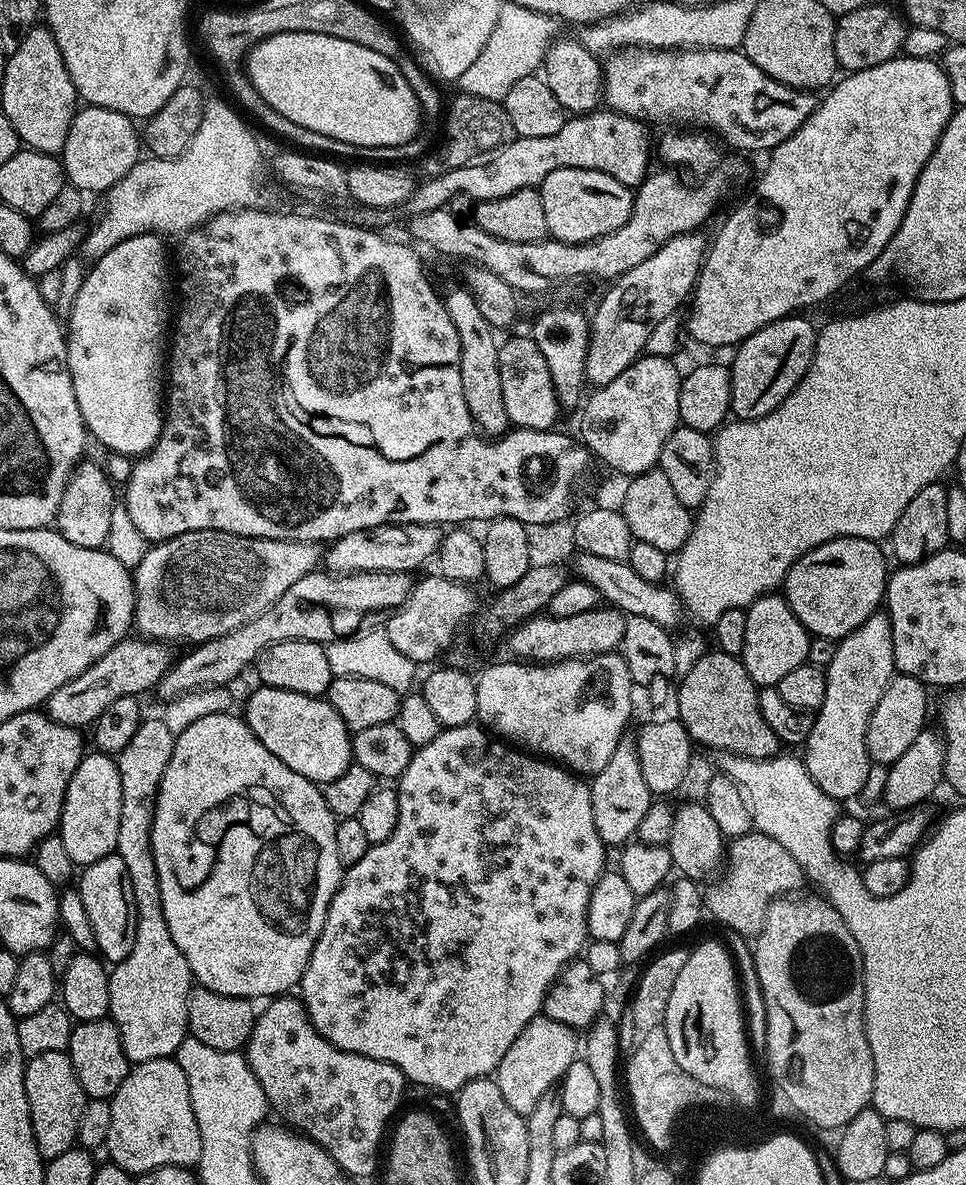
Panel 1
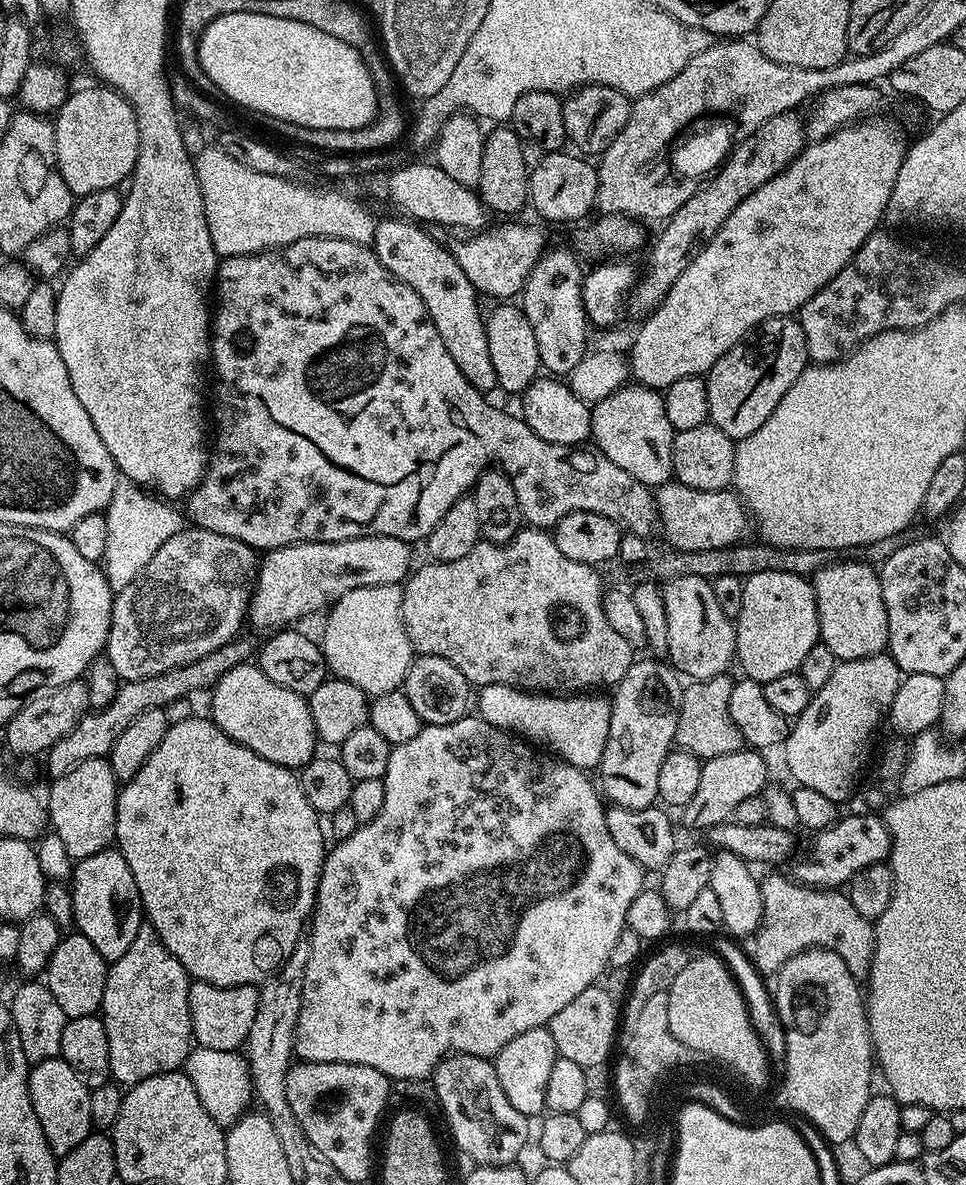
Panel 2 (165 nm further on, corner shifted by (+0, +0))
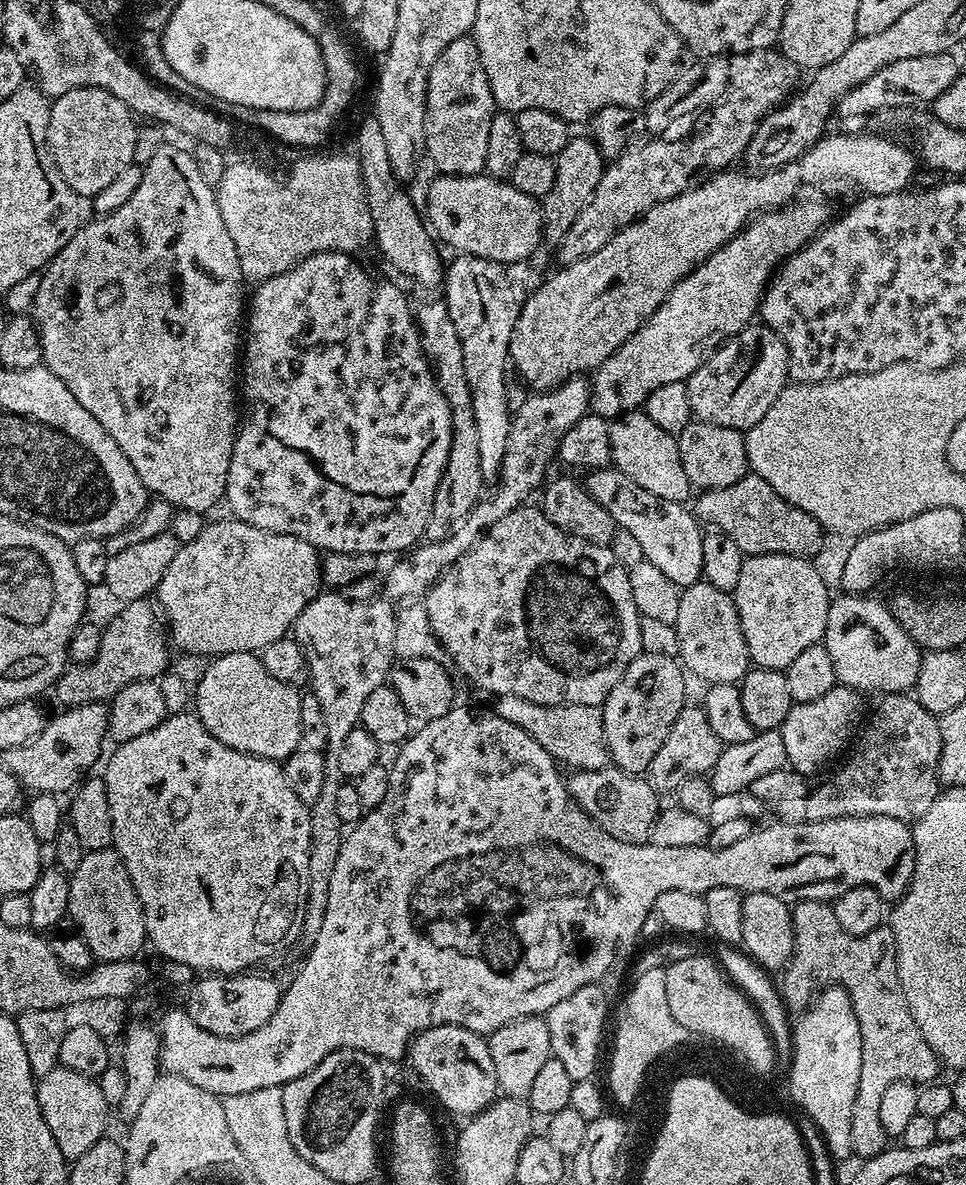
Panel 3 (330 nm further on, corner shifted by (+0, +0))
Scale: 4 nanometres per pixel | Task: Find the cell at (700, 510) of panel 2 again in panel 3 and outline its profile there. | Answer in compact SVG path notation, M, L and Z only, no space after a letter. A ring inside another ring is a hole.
M749 474L734 482L734 486L704 490L697 496L700 497L696 500L696 508L694 507L695 515L715 531L725 532L734 538L745 557L786 554L816 558L824 548L825 528L810 518L806 510L798 510L798 506L782 498L778 490L774 490L774 486L770 486L770 482L761 476Z

